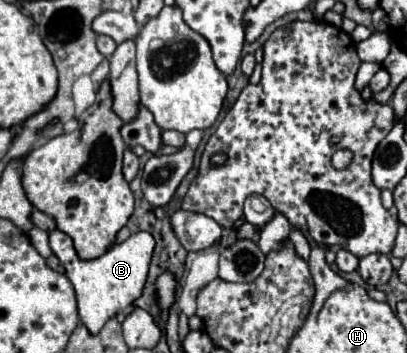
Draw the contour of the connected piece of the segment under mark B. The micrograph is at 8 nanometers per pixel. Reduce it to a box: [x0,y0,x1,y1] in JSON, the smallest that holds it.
[49,230,155,334]

